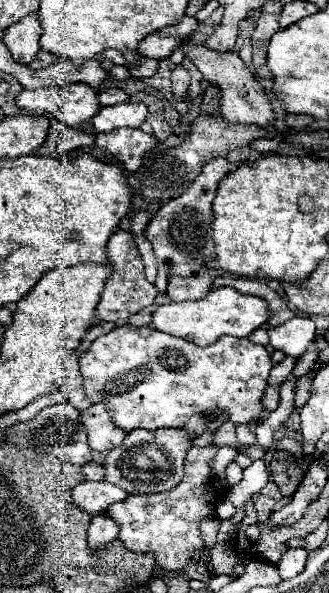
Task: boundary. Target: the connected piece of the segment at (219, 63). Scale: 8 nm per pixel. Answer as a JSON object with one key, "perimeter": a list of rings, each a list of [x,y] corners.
{"perimeter":[[[191,40],[183,44],[185,54],[195,62],[195,66],[201,70],[205,80],[215,86],[221,92],[221,114],[227,122],[233,124],[255,124],[259,128],[271,128],[273,126],[273,110],[271,102],[259,84],[259,80],[251,74],[251,70],[243,64],[243,60],[237,54],[219,54],[211,52],[205,46],[191,46]]]}

